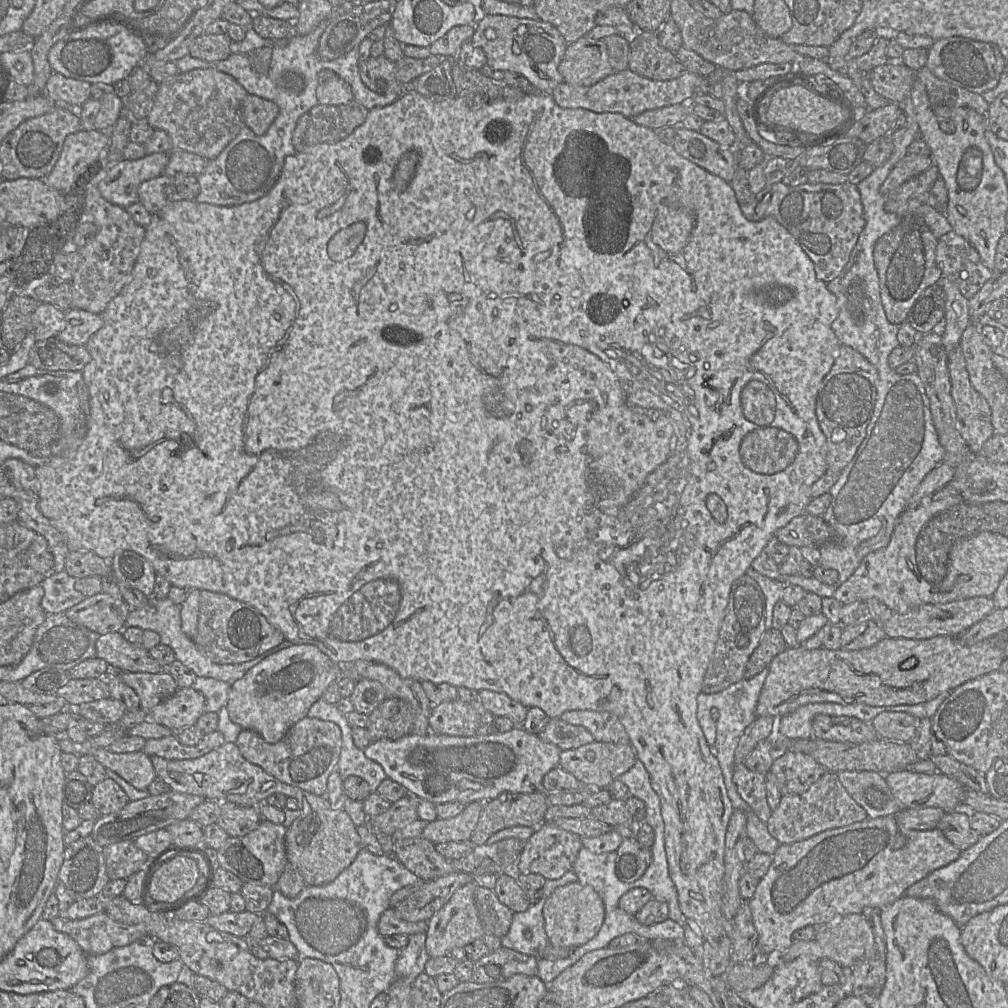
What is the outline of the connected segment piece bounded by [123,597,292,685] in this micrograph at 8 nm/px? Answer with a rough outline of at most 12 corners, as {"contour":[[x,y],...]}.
{"contour":[[150,597],[123,629],[152,630],[197,677],[232,685],[279,646],[240,664],[214,663],[182,631],[180,605]]}

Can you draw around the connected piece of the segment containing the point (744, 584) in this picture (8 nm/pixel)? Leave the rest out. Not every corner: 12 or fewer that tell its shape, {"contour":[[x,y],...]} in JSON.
{"contour":[[749,568],[731,586],[702,693],[744,679],[765,631]]}

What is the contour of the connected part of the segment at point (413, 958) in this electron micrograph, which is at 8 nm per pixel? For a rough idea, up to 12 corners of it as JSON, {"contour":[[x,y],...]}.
{"contour":[[426,933],[399,950],[396,978],[412,985],[425,972]]}

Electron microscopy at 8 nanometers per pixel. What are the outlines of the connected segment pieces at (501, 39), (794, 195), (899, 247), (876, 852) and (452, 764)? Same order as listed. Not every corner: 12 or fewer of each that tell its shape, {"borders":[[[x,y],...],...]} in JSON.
{"borders":[[[485,14],[470,42],[486,65],[540,93],[564,82],[568,44],[541,19]],[[729,182],[746,219],[774,217],[839,277],[865,227],[857,186]],[[933,164],[886,197],[900,222],[877,241],[886,318],[938,283],[938,239],[918,214]],[[868,817],[780,844],[749,901],[762,957],[884,909],[961,850]],[[515,726],[371,742],[435,805],[542,791],[561,749]]]}

